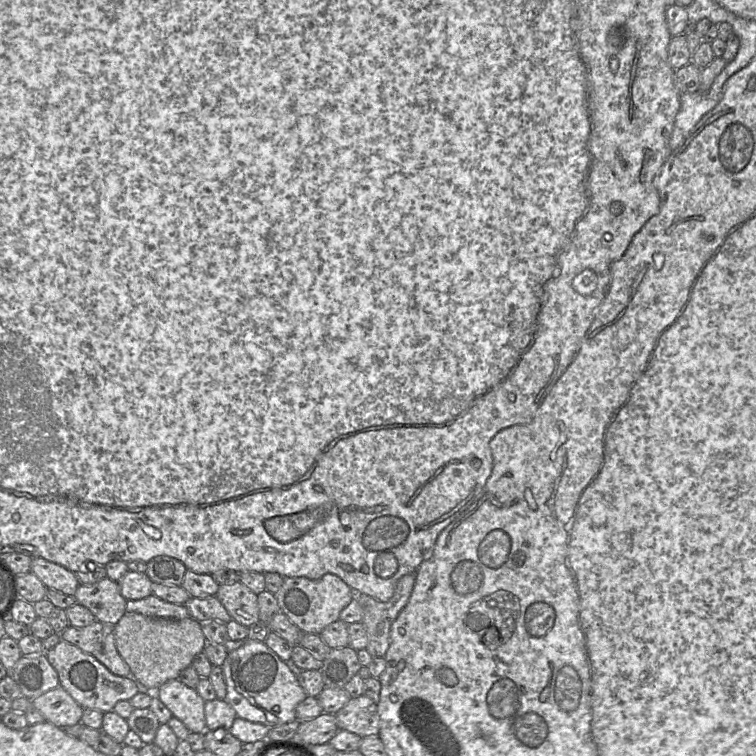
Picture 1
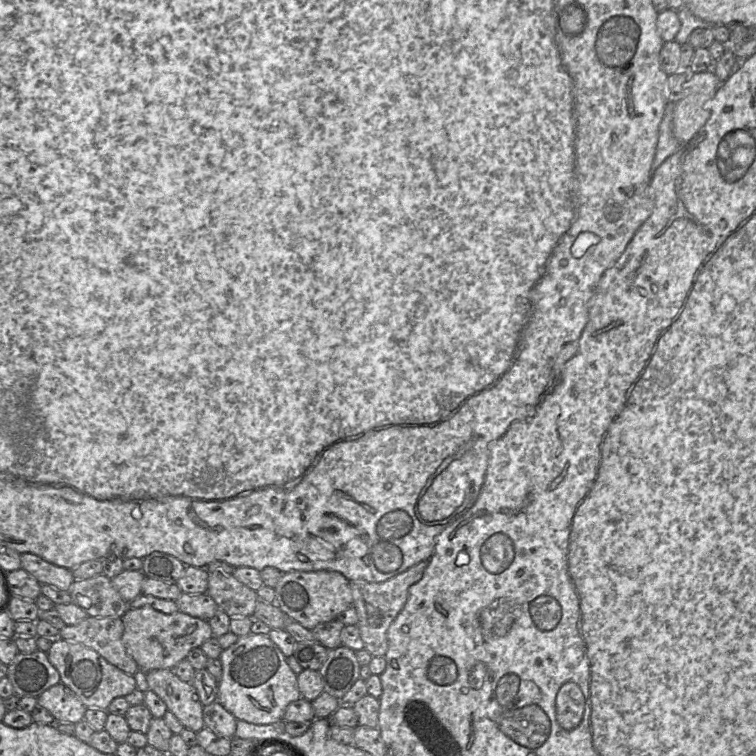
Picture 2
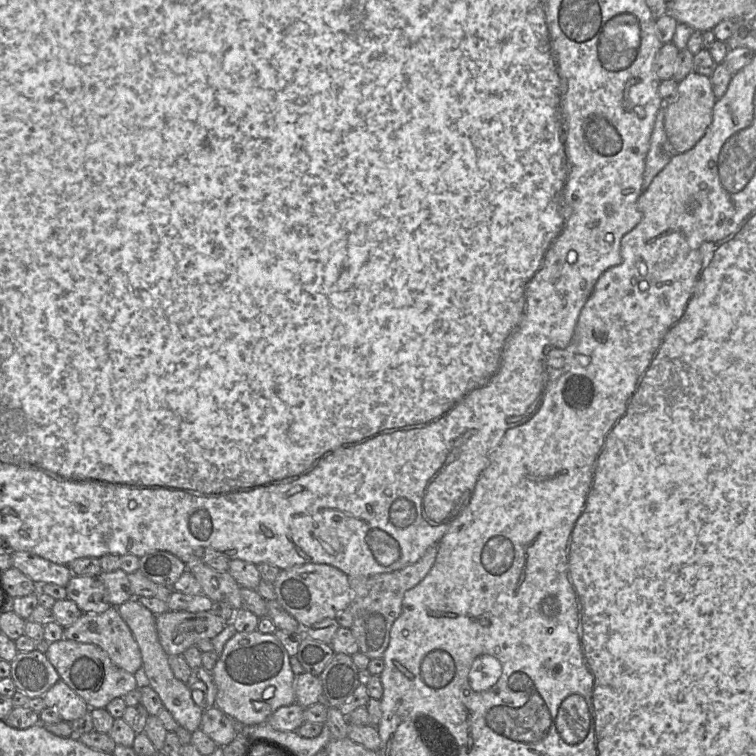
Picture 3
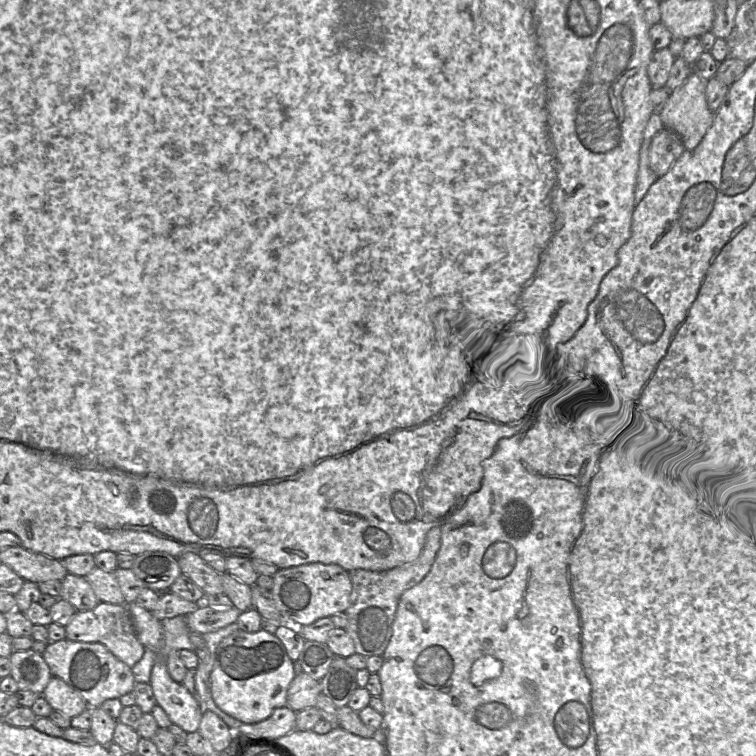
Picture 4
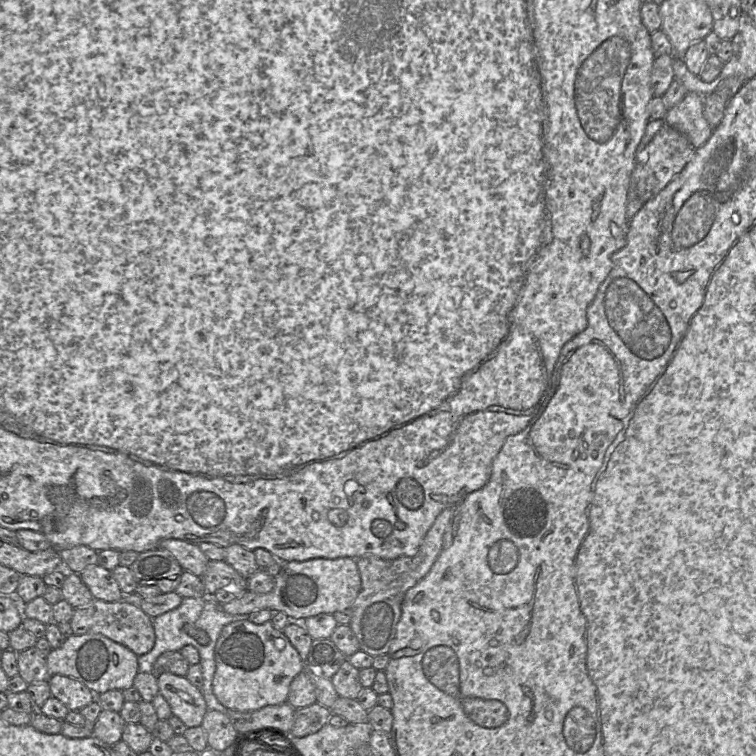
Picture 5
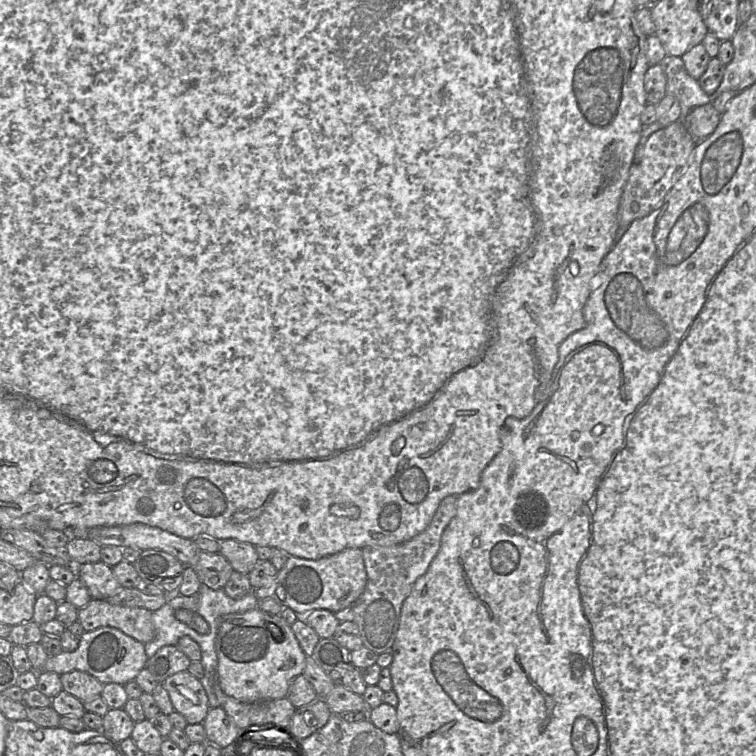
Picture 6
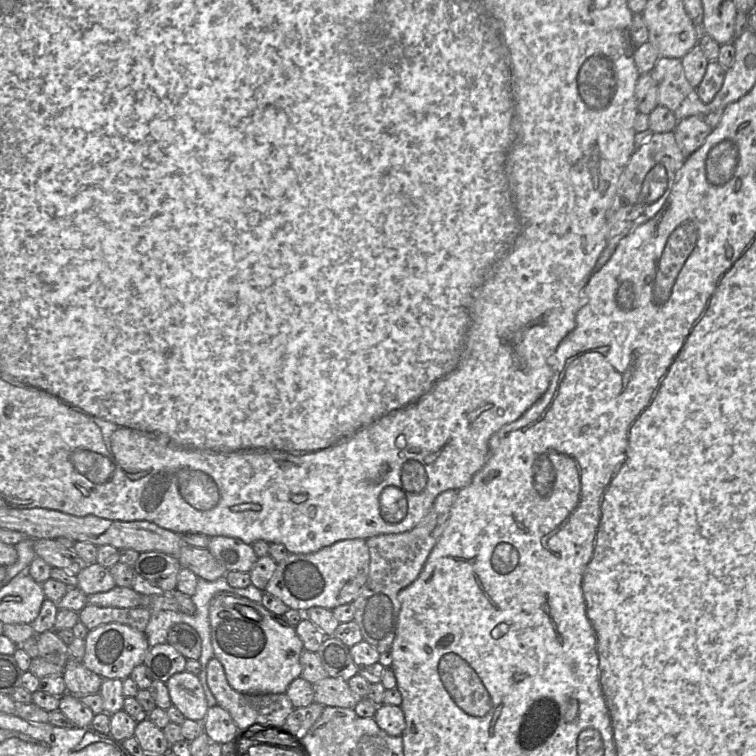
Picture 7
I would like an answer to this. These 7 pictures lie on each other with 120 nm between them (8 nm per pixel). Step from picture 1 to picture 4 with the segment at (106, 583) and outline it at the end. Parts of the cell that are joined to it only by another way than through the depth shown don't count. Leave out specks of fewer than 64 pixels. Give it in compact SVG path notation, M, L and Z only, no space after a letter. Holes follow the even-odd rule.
M67 574L62 580L60 597L69 602L76 611L92 610L100 602L84 576Z

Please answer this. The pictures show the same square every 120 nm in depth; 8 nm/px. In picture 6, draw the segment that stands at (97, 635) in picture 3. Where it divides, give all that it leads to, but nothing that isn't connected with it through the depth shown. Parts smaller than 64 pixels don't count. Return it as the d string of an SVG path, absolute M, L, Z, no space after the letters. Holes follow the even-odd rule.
M92 598L87 605L78 609L77 621L84 632L113 627L143 644L155 638L150 610L114 605L106 599Z

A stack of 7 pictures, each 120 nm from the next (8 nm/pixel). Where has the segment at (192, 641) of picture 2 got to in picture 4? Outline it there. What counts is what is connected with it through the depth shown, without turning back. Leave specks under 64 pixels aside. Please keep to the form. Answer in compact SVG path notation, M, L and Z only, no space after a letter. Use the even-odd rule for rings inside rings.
M202 603L196 611L187 615L187 625L194 633L215 632L236 622L241 612L234 606L209 606Z

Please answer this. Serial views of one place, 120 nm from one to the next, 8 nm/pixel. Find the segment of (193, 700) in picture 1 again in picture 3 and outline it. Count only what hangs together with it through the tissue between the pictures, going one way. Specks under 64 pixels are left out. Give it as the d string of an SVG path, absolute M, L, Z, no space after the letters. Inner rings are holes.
M131 598L117 607L117 610L125 621L139 647L142 657L142 668L145 671L149 686L159 696L163 708L165 708L177 722L178 726L185 728L190 733L200 729L203 710L193 701L191 691L186 683L178 680L169 664L168 655L164 652L156 631L155 615L138 602Z

